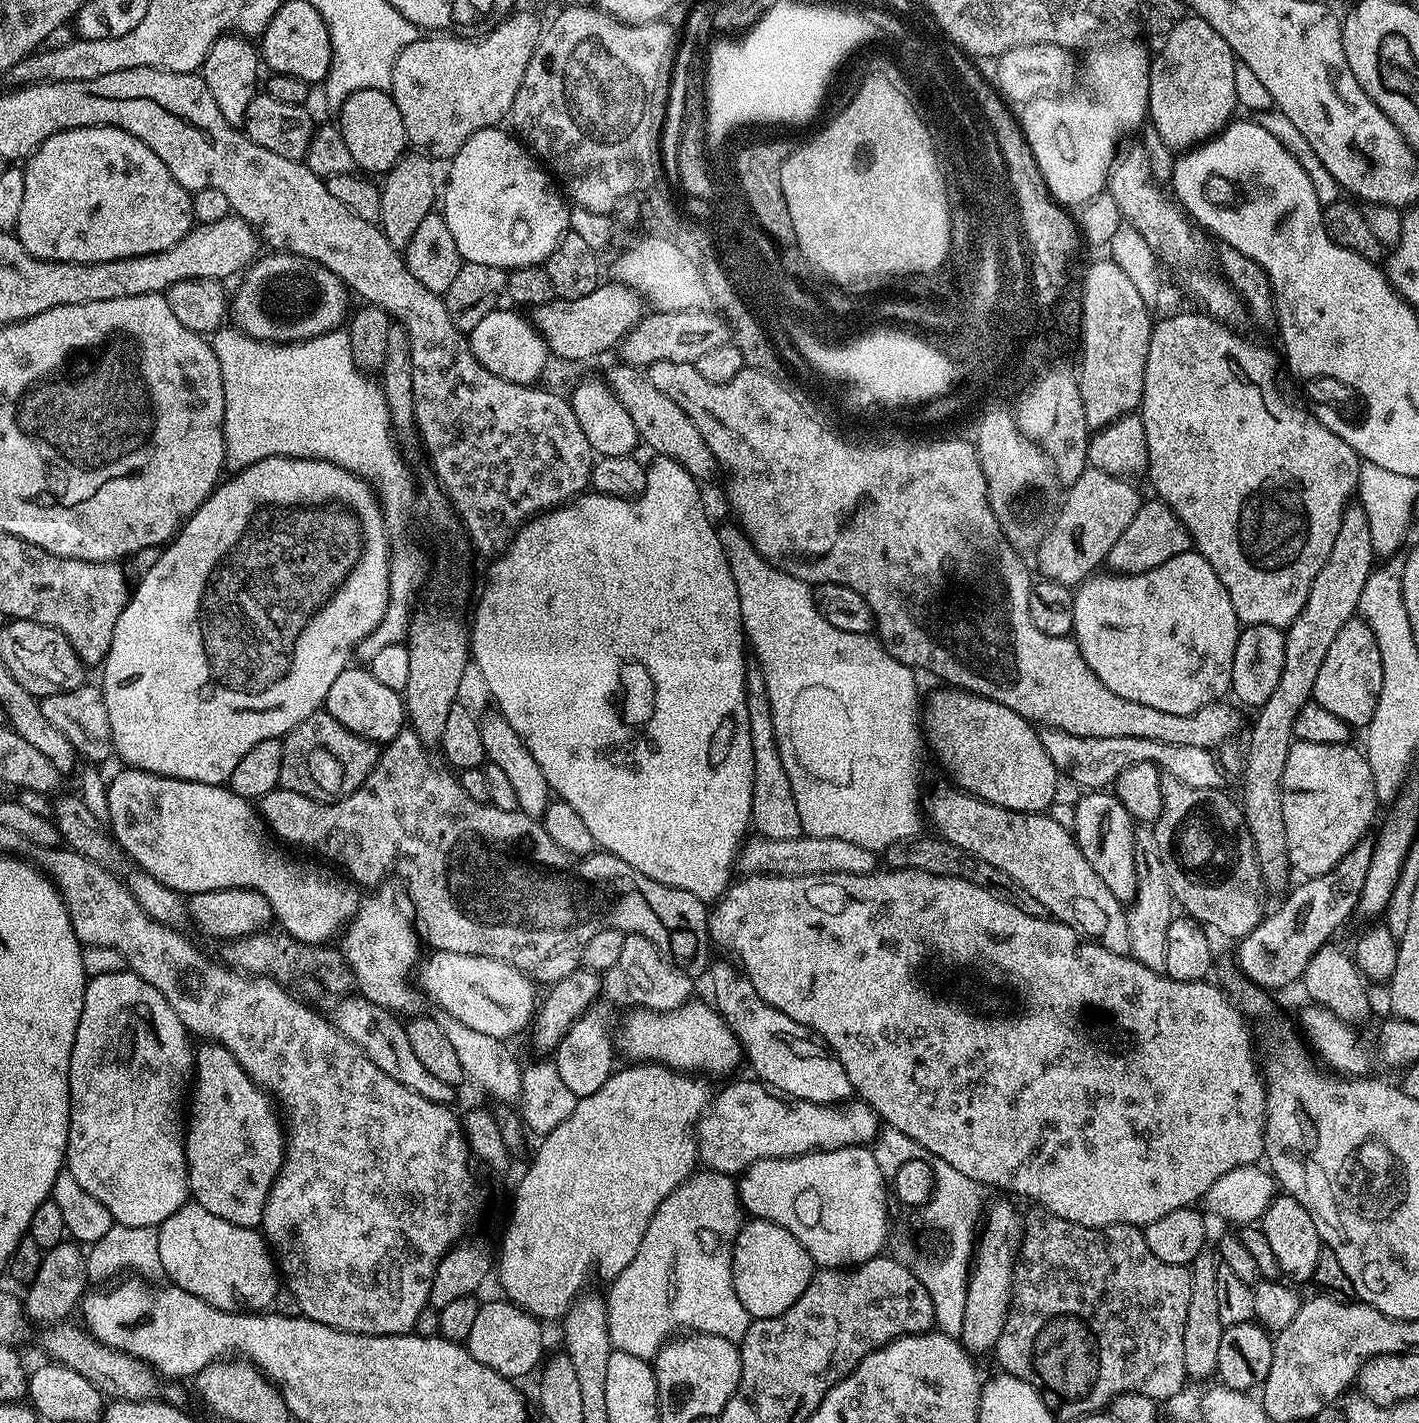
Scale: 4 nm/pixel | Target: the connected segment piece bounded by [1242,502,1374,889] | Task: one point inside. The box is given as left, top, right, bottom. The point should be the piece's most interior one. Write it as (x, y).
(1334, 599)

